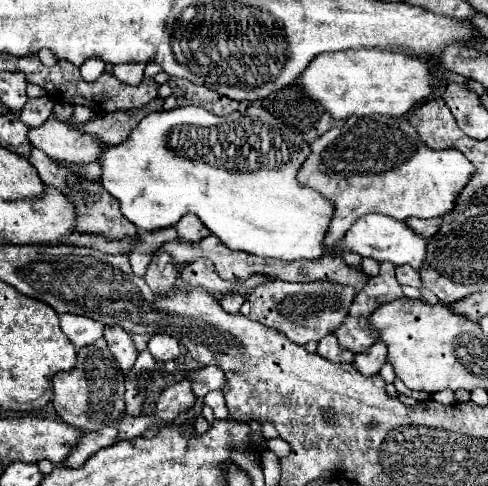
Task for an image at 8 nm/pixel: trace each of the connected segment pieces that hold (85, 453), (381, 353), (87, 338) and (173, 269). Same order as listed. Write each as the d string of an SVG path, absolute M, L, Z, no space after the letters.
M102 428L102 430L98 430L98 432L82 434L82 438L80 438L78 444L72 448L72 452L70 452L68 458L62 462L62 466L80 468L94 452L98 452L100 448L112 446L114 442L116 442L116 428Z
M378 340L372 348L368 348L368 352L356 354L354 364L356 364L360 374L374 376L374 374L378 374L378 370L386 362L386 358L388 358L388 348L386 348L386 344L382 340Z
M76 314L60 316L60 328L76 348L94 344L98 338L102 338L102 330L104 330L100 322Z
M160 248L160 252L156 252L154 258L150 260L148 270L144 274L144 280L148 282L148 286L154 292L160 292L160 294L164 294L172 286L176 286L176 282L178 282L178 266L172 260L172 256Z

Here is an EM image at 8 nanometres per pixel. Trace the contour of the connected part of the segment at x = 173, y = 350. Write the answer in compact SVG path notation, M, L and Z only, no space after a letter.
M156 334L150 338L148 342L148 352L158 360L158 362L166 362L166 360L176 360L180 354L180 348L176 344L176 340L172 340L172 336L164 336L164 334Z

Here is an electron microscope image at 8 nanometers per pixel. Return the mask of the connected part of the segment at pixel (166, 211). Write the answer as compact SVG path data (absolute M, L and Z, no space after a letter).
M294 82L292 86L288 88L282 88L280 90L280 96L286 96L286 104L284 108L280 110L280 114L274 114L270 112L264 104L260 102L254 102L254 104L248 104L248 106L242 106L240 110L232 112L232 114L226 114L226 116L216 116L214 112L206 110L206 108L200 108L200 106L184 106L184 108L174 108L174 110L162 110L162 112L152 112L150 116L142 118L142 122L136 126L136 130L132 130L132 134L128 136L128 140L124 140L122 144L118 146L108 146L104 148L102 156L100 156L100 164L102 164L102 186L120 202L120 212L140 230L140 232L156 232L156 230L162 230L162 228L168 228L168 226L174 226L184 214L190 214L194 212L200 222L216 236L220 238L220 242L224 246L228 246L230 250L242 250L242 252L248 252L248 254L254 254L254 256L260 256L260 258L276 258L276 260L282 260L282 262L294 262L294 260L318 260L322 256L340 256L340 252L356 252L360 254L362 258L374 258L376 262L392 262L394 266L402 266L402 264L410 264L414 270L420 270L422 264L424 264L424 258L426 258L426 246L428 246L428 240L422 238L420 234L412 232L412 228L406 224L406 222L400 222L400 220L392 220L390 216L386 214L368 214L364 218L360 218L356 224L352 224L352 228L344 234L344 238L336 244L336 248L328 246L326 244L326 234L328 234L328 226L330 226L330 220L334 216L334 202L328 200L326 196L320 196L320 192L312 190L312 188L306 188L298 182L298 170L302 168L304 160L308 158L310 154L310 144L304 140L302 136L302 130L316 130L316 124L318 124L318 118L322 116L324 108L322 106L316 106L318 102L314 102L312 98L308 98L302 90L300 90L300 84Z

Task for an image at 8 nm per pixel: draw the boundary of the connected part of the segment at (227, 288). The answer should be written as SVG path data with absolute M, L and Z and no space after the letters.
M196 260L192 264L186 264L186 268L182 272L182 280L188 288L206 288L210 294L214 294L214 292L220 292L220 294L226 294L226 292L248 294L252 288L268 282L268 280L264 280L264 276L252 276L244 282L222 280L216 274L214 264L210 260Z

